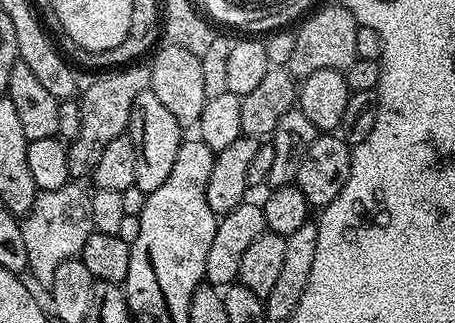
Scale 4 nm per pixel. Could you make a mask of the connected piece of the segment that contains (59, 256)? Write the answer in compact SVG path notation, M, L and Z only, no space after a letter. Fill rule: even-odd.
M69 185L63 187L62 189L39 192L39 194L36 196L36 200L34 201L34 205L32 208L30 208L27 215L23 216L22 222L20 224L20 228L22 229L22 238L24 238L26 241L26 261L28 262L27 274L29 276L33 275L33 277L36 278L38 282L44 283L44 285L51 285L51 283L54 281L54 273L57 271L58 265L62 265L62 261L66 261L67 259L77 258L77 256L79 256L80 250L86 245L86 241L92 236L94 230L92 218L90 217L90 201L92 200L92 196L87 190L84 192L80 187L83 186Z

